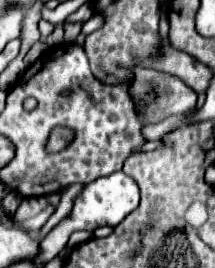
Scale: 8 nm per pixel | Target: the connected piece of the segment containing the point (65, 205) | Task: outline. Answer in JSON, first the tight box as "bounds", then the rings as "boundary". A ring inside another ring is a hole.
{"bounds":[40,184,84,240],"boundary":[[[74,184],[61,192],[60,203],[40,231],[40,240],[44,237],[71,211],[74,199],[82,192],[84,185]]]}

